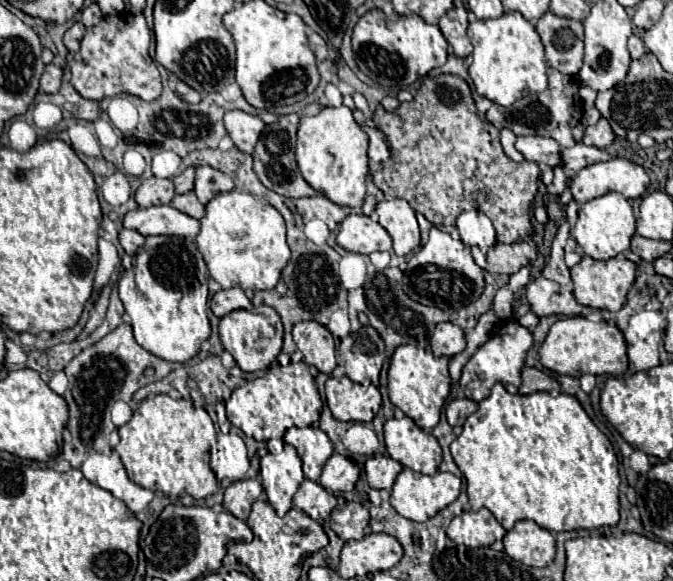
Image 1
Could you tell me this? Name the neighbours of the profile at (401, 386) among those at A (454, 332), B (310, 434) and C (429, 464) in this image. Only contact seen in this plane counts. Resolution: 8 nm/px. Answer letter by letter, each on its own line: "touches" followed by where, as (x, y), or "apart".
A: touches (441, 356)
B: apart
C: touches (417, 424)

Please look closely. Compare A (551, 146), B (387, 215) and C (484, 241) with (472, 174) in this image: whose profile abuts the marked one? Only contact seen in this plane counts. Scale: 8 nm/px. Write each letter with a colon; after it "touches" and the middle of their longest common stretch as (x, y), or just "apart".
A: touches (534, 161)
B: touches (405, 201)
C: touches (485, 215)

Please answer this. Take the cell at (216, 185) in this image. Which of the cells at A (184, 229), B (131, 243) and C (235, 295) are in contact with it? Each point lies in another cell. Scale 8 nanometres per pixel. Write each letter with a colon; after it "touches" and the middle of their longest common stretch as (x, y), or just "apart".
A: apart
B: apart
C: apart

